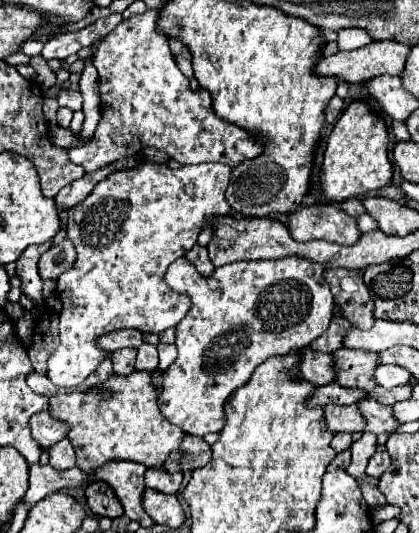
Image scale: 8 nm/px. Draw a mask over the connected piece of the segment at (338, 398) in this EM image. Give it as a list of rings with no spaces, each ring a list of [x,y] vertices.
[[[333,382],[327,386],[317,386],[315,394],[307,400],[309,406],[325,406],[325,404],[357,404],[363,400],[367,392],[357,392],[355,388],[341,388],[341,384]]]

